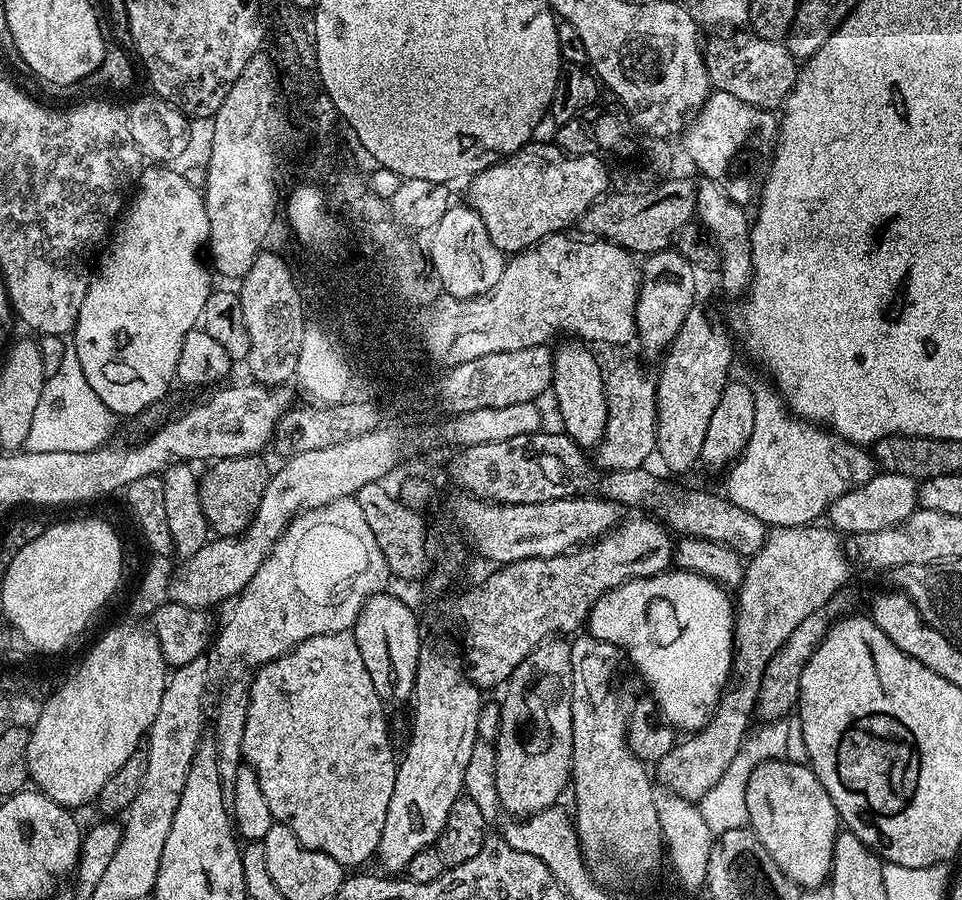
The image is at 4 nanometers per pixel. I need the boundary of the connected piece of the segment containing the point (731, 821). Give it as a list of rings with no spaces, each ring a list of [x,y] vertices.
[[[773,720],[760,722],[749,731],[744,738],[744,745],[734,754],[734,762],[726,766],[726,774],[710,786],[710,790],[698,801],[698,807],[706,826],[710,826],[713,834],[719,834],[726,830],[738,830],[748,824],[748,811],[746,810],[746,786],[750,782],[752,769],[763,764],[773,754],[783,754],[786,750],[786,736],[788,734],[789,721]]]

